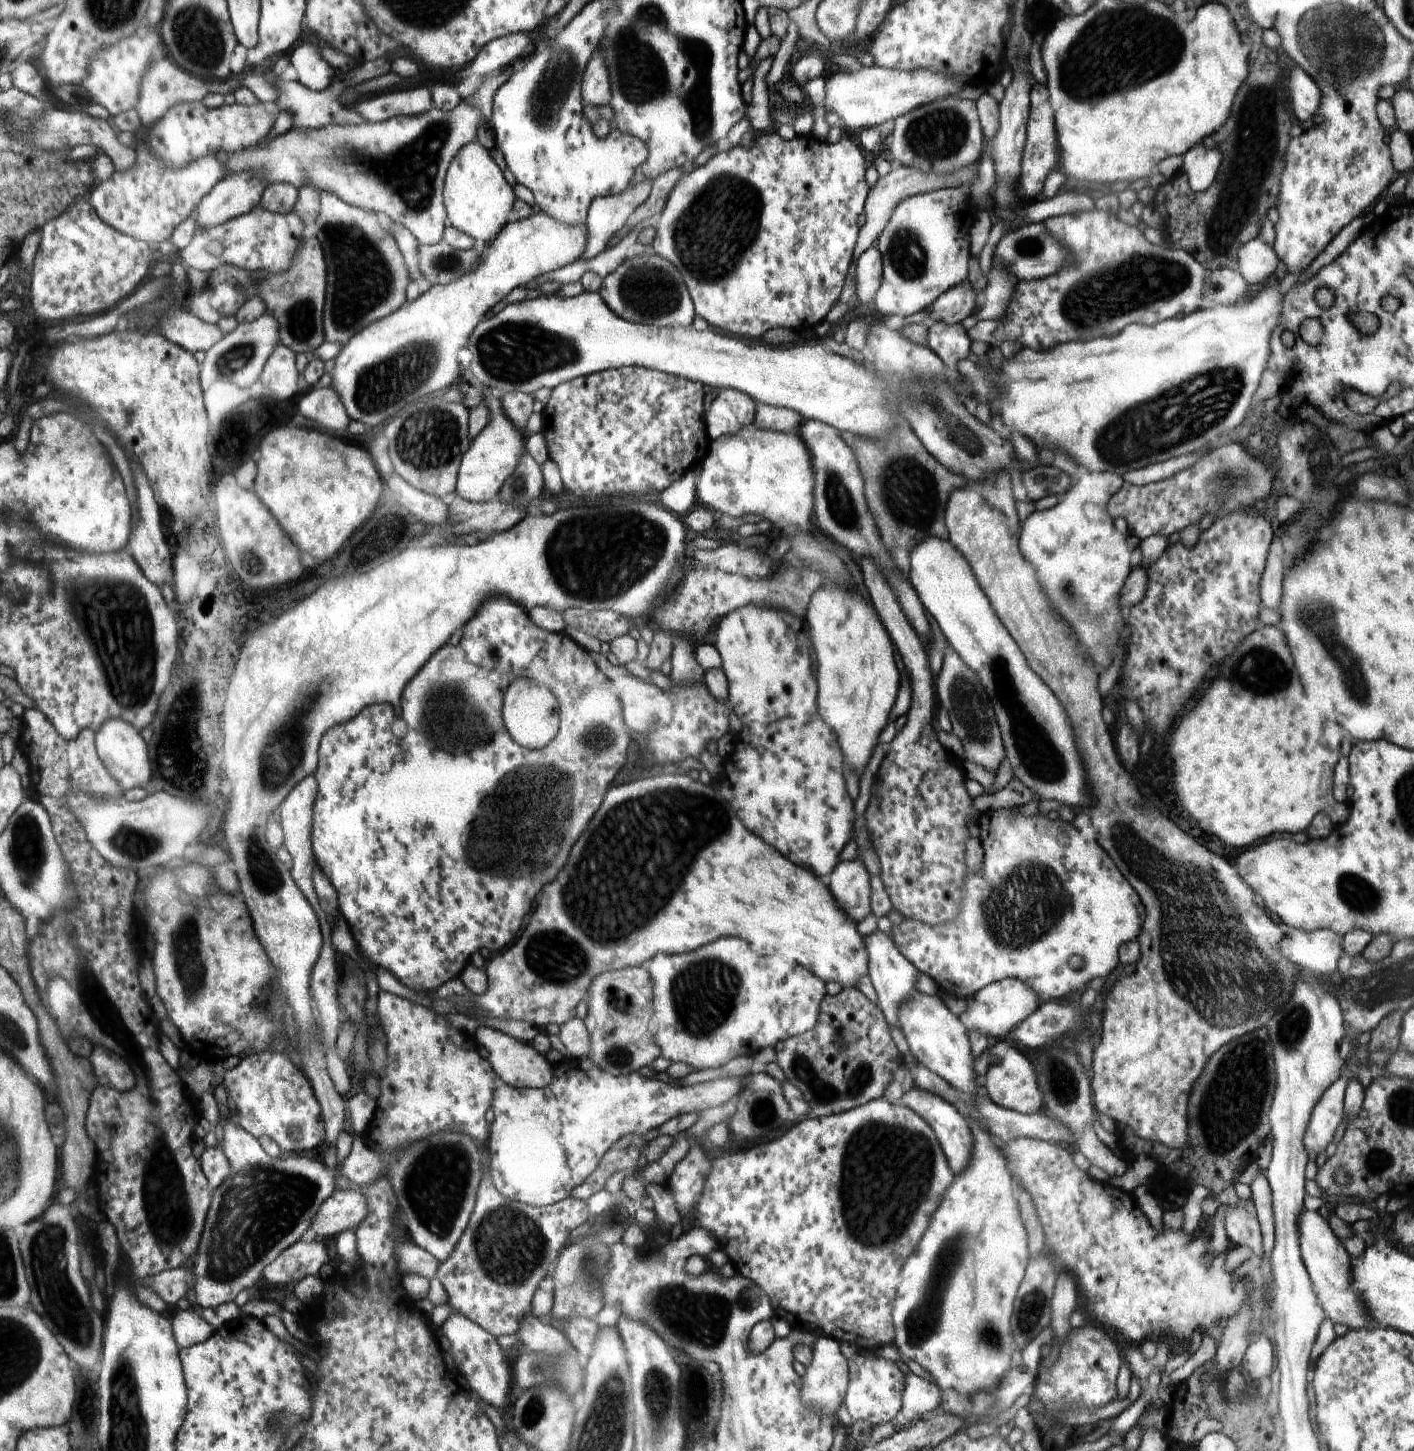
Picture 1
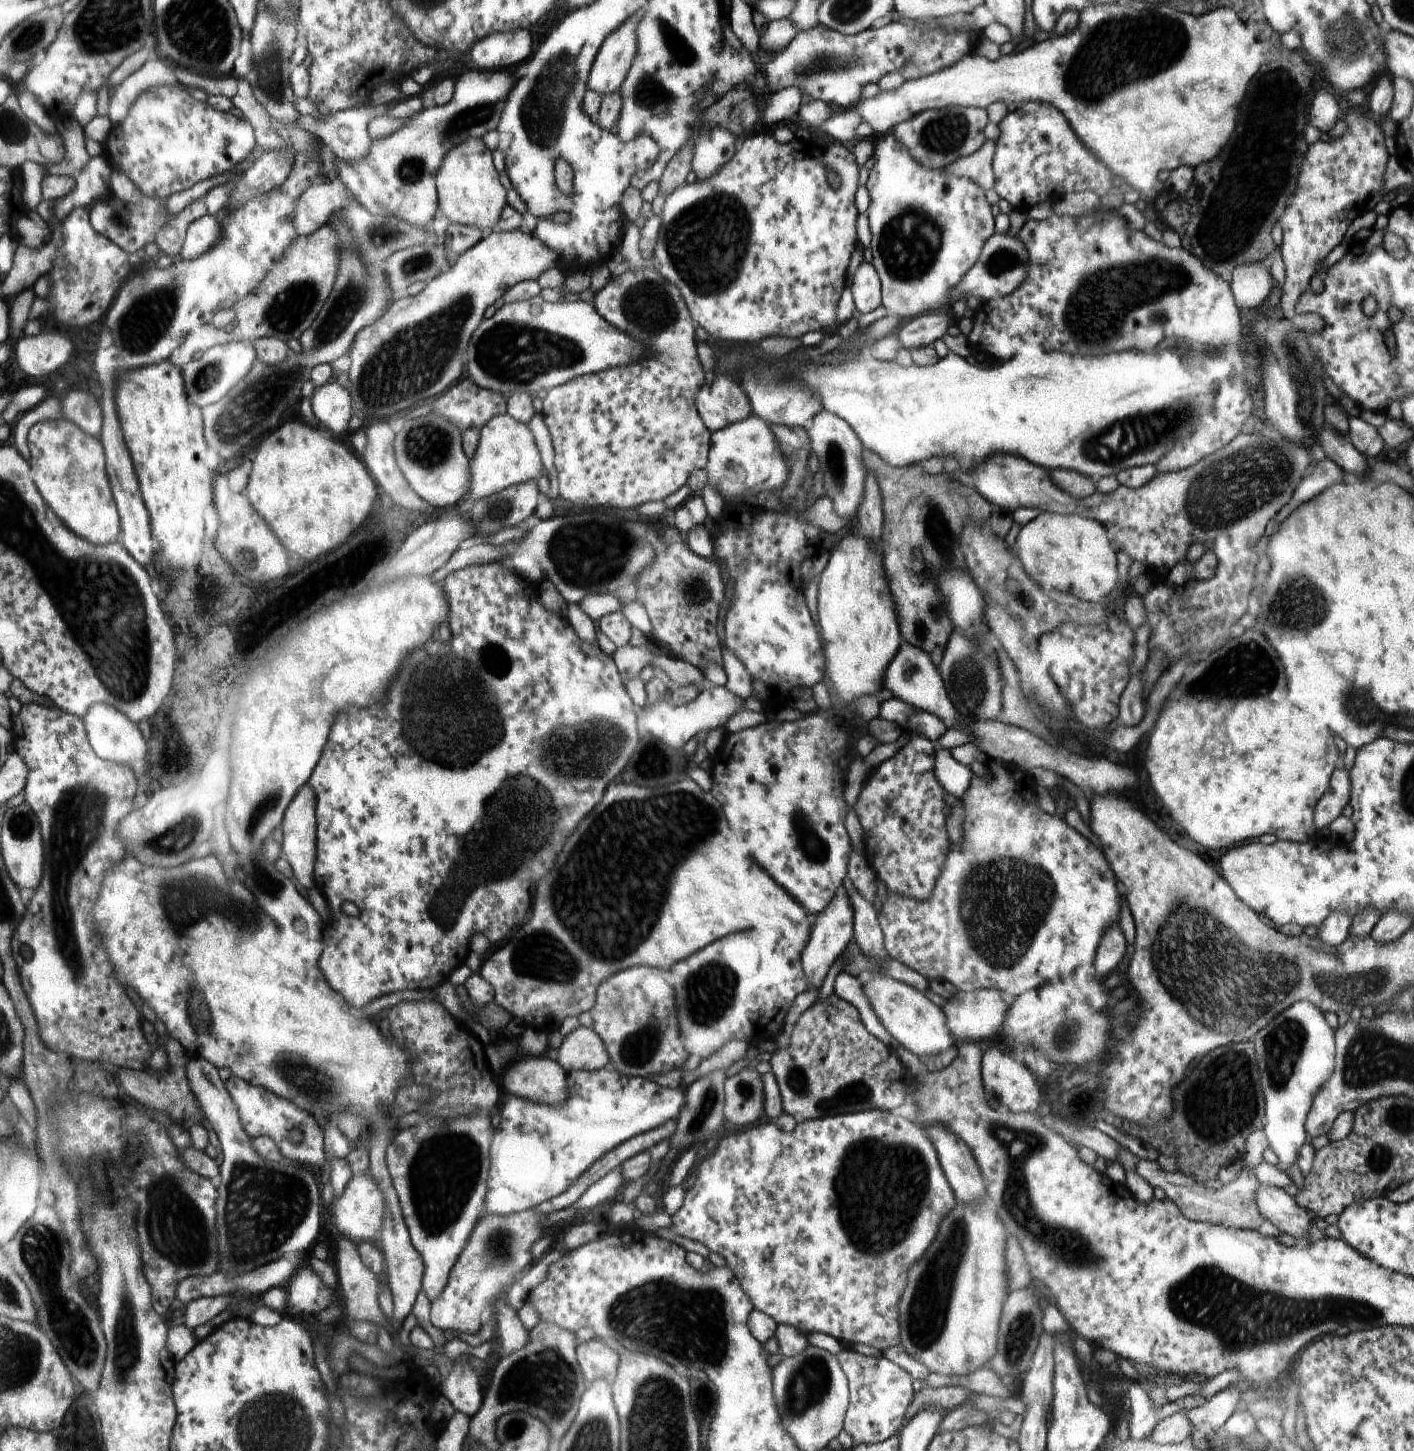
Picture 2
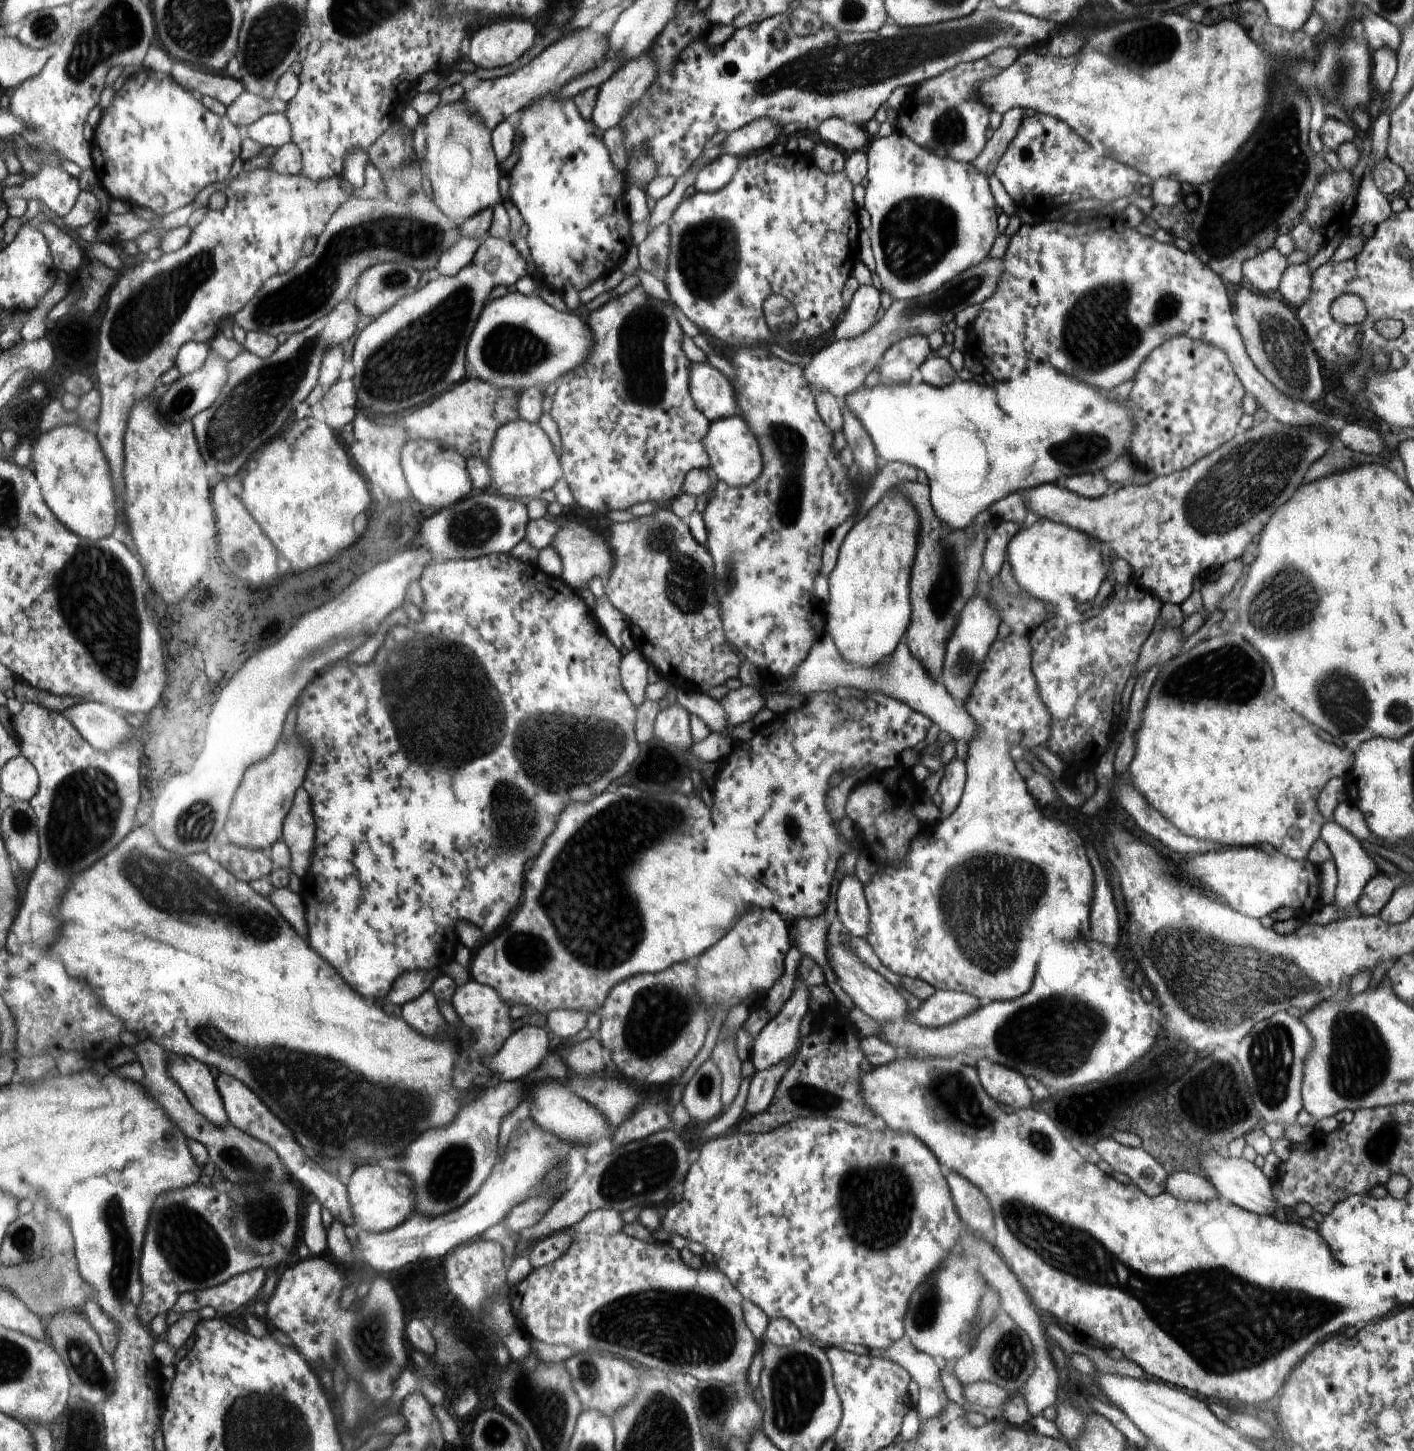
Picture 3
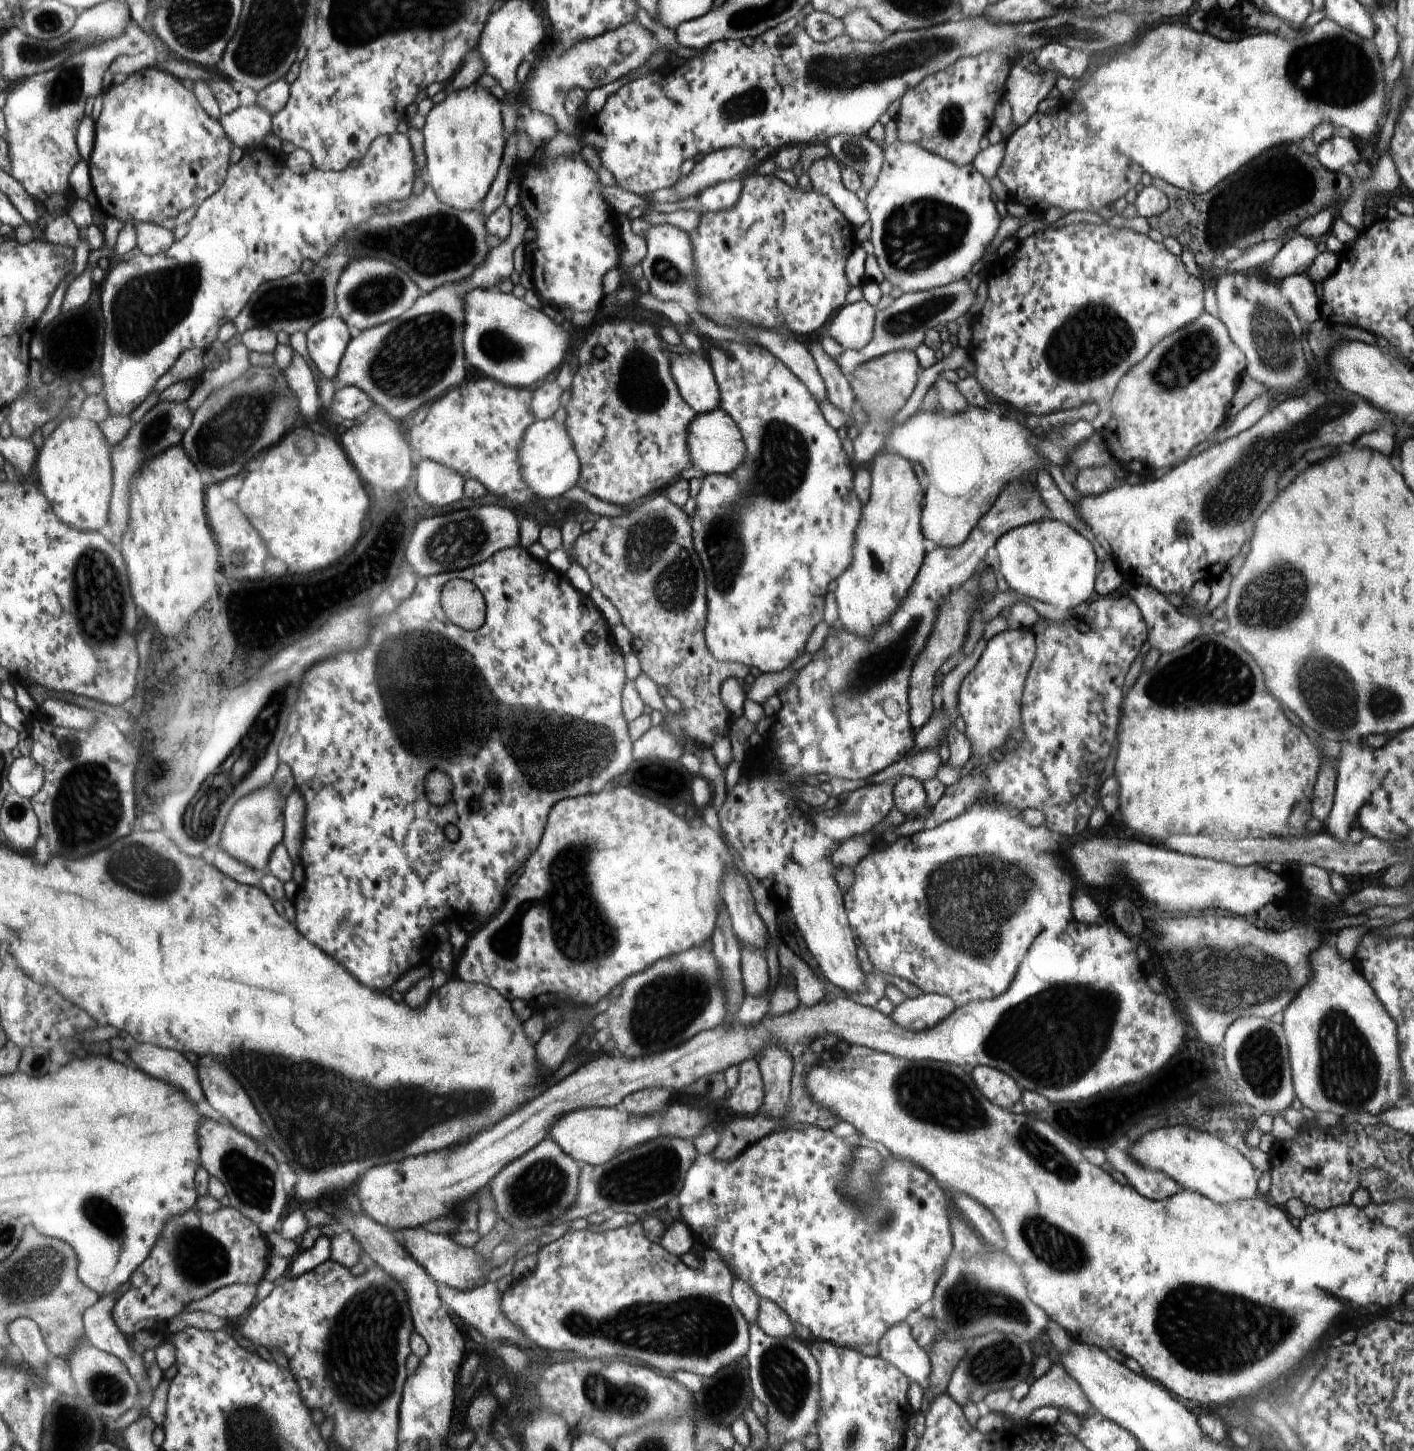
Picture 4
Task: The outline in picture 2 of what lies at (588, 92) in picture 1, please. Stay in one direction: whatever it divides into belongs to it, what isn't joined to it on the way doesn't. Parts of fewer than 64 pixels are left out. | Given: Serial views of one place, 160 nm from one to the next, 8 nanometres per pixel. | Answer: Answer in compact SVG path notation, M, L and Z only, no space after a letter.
M639 13L632 15L608 36L592 63L588 86L602 96L616 93L629 74L638 50L635 25L639 18Z

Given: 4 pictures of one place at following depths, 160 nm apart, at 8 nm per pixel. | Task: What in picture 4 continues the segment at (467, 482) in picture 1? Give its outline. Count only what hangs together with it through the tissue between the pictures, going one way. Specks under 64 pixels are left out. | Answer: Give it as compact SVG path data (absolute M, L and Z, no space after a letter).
M553 418L538 419L528 426L520 443L519 459L524 480L540 500L547 500L554 496L561 498L564 492L579 484L581 462L578 452L567 428L558 424Z

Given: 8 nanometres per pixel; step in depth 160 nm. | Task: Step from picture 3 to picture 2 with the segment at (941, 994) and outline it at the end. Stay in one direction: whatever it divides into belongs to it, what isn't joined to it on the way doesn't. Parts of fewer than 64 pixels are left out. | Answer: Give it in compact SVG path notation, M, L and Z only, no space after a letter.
M978 989L971 993L957 991L940 1008L956 1038L970 1042L997 1035L1008 1007L1001 992Z

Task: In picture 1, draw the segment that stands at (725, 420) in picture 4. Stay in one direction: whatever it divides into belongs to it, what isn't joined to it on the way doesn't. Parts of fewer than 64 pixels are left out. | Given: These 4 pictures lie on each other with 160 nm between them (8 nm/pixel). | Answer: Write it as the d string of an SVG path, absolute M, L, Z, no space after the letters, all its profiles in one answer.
M748 425L738 433L712 441L711 453L705 458L700 470L701 476L695 485L697 503L734 518L760 514L780 530L789 524L798 524L802 531L810 531L810 516L812 508L815 508L815 496L812 496L812 492L815 492L816 486L816 472L812 472L812 463L812 456L808 456L808 450L796 436L796 431L783 433Z

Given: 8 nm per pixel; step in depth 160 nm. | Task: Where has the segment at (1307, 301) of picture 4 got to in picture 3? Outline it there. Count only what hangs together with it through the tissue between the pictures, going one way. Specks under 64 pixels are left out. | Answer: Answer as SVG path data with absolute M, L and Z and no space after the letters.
M1306 263L1290 265L1279 284L1283 300L1295 311L1309 300L1313 271Z

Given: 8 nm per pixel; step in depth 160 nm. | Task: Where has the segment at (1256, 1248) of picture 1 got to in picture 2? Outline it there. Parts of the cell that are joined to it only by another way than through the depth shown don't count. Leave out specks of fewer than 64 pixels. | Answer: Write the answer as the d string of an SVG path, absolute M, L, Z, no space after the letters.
M1263 1129L1255 1130L1248 1135L1244 1145L1245 1151L1242 1160L1244 1168L1236 1180L1222 1184L1221 1188L1212 1189L1202 1185L1200 1181L1194 1180L1183 1172L1169 1172L1160 1167L1158 1161L1147 1161L1138 1159L1137 1173L1140 1178L1150 1183L1150 1186L1160 1187L1163 1193L1179 1208L1182 1216L1193 1221L1209 1222L1210 1224L1223 1224L1227 1227L1258 1229L1262 1216L1256 1208L1254 1193L1258 1188L1259 1181L1252 1170L1264 1159L1262 1154L1269 1147Z

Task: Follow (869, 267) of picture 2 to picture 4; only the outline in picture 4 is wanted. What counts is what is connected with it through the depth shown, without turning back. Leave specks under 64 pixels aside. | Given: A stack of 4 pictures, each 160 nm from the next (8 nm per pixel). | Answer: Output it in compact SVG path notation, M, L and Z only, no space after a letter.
M864 298L855 303L848 303L832 320L828 332L842 348L860 350L874 336L876 313Z

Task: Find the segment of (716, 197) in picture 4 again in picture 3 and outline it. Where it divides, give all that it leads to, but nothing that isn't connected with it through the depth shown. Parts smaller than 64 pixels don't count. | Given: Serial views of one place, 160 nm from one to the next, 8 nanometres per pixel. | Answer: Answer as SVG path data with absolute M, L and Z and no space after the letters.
M721 154L698 173L693 184L695 190L698 193L715 193L722 190L732 180L733 174L736 174L739 163L735 156Z

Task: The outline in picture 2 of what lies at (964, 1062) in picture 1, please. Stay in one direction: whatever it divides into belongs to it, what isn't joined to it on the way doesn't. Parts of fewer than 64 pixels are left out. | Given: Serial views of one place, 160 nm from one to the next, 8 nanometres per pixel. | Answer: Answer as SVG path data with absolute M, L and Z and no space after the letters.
M881 972L874 973L861 987L876 1018L906 1050L917 1056L928 1056L944 1052L952 1046L952 1030L944 1010L928 1000L924 993Z

